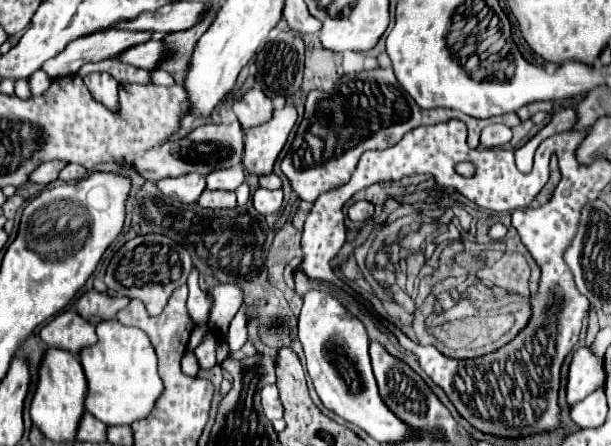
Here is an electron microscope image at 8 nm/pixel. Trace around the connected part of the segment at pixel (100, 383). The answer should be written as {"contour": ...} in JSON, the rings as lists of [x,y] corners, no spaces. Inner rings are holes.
{"contour":[[[116,319],[96,325],[98,343],[80,351],[80,363],[86,373],[88,393],[86,409],[106,425],[130,425],[134,419],[144,419],[158,395],[162,395],[162,379],[156,369],[154,347],[136,327],[126,327]]]}

